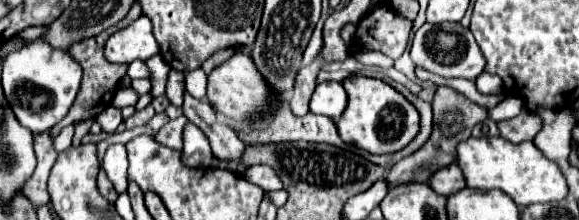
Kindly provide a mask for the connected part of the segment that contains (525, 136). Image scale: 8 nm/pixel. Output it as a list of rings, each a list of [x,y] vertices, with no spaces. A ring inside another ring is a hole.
[[[522,112],[516,118],[498,122],[500,136],[514,144],[520,144],[524,140],[534,140],[540,128],[542,128],[542,122],[536,116],[532,116],[532,112]]]

